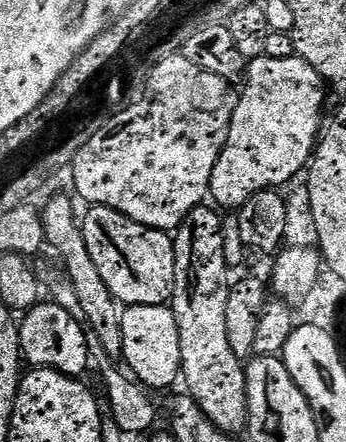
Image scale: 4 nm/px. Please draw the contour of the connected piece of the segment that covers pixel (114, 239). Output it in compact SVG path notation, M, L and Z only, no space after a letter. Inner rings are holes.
M91 206L86 211L87 213L82 213L81 216L81 227L85 246L89 246L89 258L93 258L93 266L97 266L105 286L109 286L109 290L115 295L120 305L166 305L171 299L171 291L175 288L174 239L161 230L133 222L128 216L112 208Z

